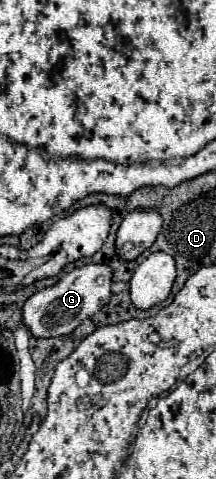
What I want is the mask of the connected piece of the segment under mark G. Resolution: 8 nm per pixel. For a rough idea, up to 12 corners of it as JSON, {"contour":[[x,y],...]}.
{"contour":[[86,264],[32,294],[34,338],[70,334],[110,302],[112,270]]}

